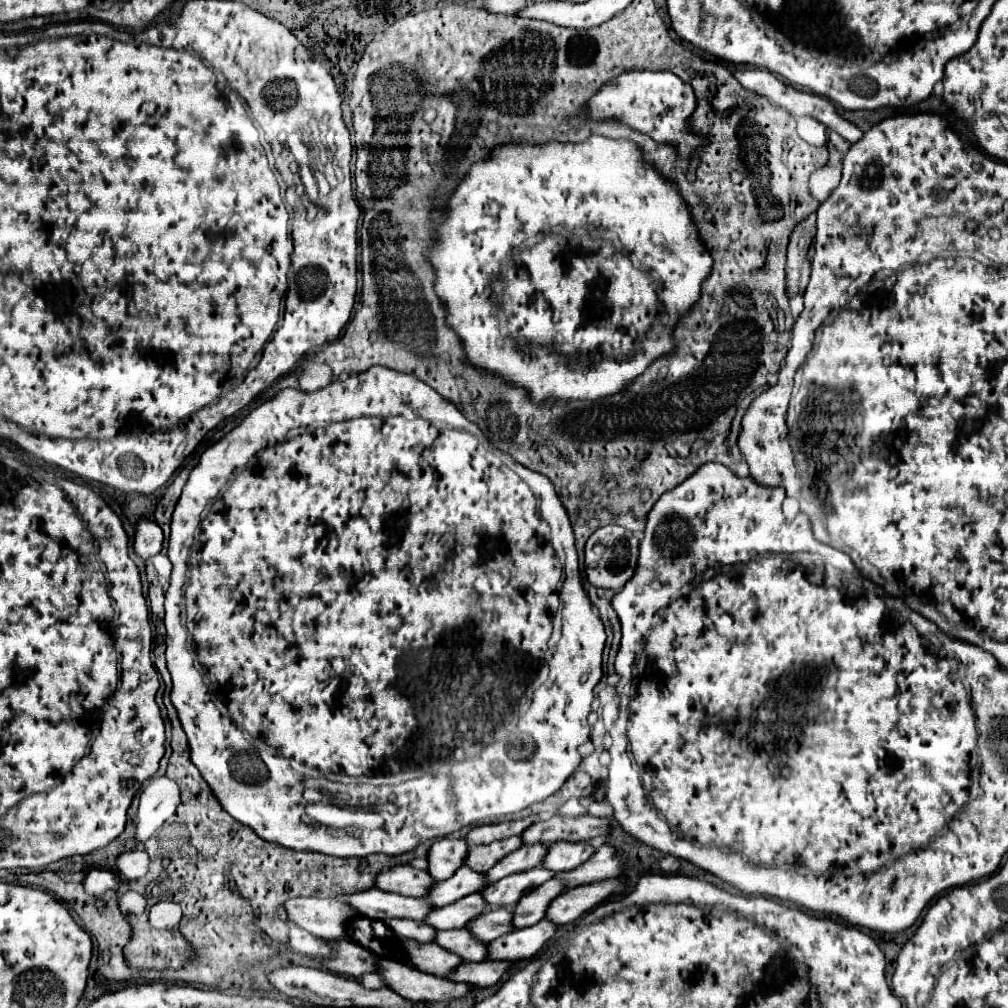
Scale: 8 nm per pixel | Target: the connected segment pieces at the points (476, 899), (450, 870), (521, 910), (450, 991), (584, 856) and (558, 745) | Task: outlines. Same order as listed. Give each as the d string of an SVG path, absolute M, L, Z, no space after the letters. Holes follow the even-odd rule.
M476 893L476 895L468 895L452 905L440 907L436 911L432 911L432 915L428 915L426 923L430 923L436 929L460 929L466 927L472 919L476 919L478 915L482 915L486 911L486 899Z
M440 839L434 841L428 853L428 873L436 881L452 877L468 857L468 843L464 839Z
M550 879L548 883L542 883L540 887L532 889L528 895L524 895L524 899L520 899L518 907L514 909L514 927L522 929L522 927L530 927L538 921L544 919L552 899L556 899L558 895L564 893L566 883L562 879Z
M380 959L380 973L390 989L410 1001L450 1001L466 997L470 991L464 983L454 983L452 979L424 973L394 959Z
M586 841L580 843L552 843L548 849L548 855L544 859L544 867L560 873L560 871L572 871L574 867L580 867L594 855L594 847Z
M374 365L368 371L362 371L362 373L354 375L354 377L348 377L346 381L334 381L328 387L312 391L312 393L306 393L306 391L300 391L300 389L282 389L276 397L272 397L270 401L266 401L260 407L256 407L238 427L234 427L226 437L222 437L216 445L208 447L202 453L200 463L192 469L192 473L188 477L188 483L186 483L184 491L182 491L178 503L176 503L176 509L172 513L170 539L168 539L168 557L170 557L172 565L174 565L174 569L172 569L172 575L170 575L170 585L178 587L178 589L174 593L170 593L172 599L168 599L168 595L166 595L166 617L164 617L164 623L166 623L166 663L168 663L168 671L172 675L172 685L174 685L172 693L170 693L170 699L172 699L172 705L176 707L176 711L178 711L178 717L180 717L180 723L184 727L184 733L188 735L192 763L200 769L202 777L212 787L212 791L218 797L220 805L236 821L252 827L256 831L256 835L260 835L262 839L274 841L278 845L294 849L294 851L324 853L324 851L340 851L340 847L344 847L344 851L348 851L348 855L346 853L340 853L340 855L338 853L324 853L324 855L334 855L334 857L364 857L364 855L354 855L354 853L370 853L370 855L372 853L384 853L384 855L392 855L394 857L394 855L402 855L402 853L414 851L426 839L446 837L446 835L450 835L454 831L460 831L462 827L474 825L474 823L478 823L482 819L490 819L490 815L492 817L512 815L512 813L518 813L518 811L526 809L528 805L532 805L536 801L544 801L546 797L554 795L566 783L566 779L578 769L578 765L582 761L582 757L578 753L578 747L590 739L590 725L588 725L586 717L590 713L590 703L594 699L594 687L602 679L602 651L604 651L604 645L606 645L606 631L604 631L604 625L602 625L600 617L594 613L594 607L592 607L592 601L590 601L588 593L582 587L582 575L580 575L580 567L578 567L578 553L576 553L576 547L574 547L574 533L572 533L568 515L566 515L560 499L554 495L552 483L544 475L534 473L534 471L522 467L520 463L516 463L514 469L510 465L514 465L512 459L506 453L494 449L490 445L490 441L486 439L486 435L482 435L482 431L478 429L478 425L470 423L458 411L458 407L454 403L450 403L444 397L440 397L432 387L428 387L426 383L422 383L420 379L416 379L414 375L396 373L396 371L392 371L388 367L380 367L380 365ZM548 644L555 645L555 653L554 657L552 657L552 663L550 663L548 681L544 685L532 689L532 693L534 693L534 699L532 699L532 695L528 693L528 685L534 681L534 673L536 673L536 661L534 659L544 659L546 657L546 647L548 647ZM530 699L532 699L530 709L516 723L516 719L512 719L512 707L516 707L518 703L530 703ZM406 761L414 763L414 765L416 763L418 765L428 763L426 765L428 773L420 773L420 777L414 779L414 789L408 789L408 794L403 794L402 799L395 801L395 804L398 805L398 811L394 815L392 813L383 813L385 812L383 805L379 805L373 810L380 811L380 814L384 817L384 827L374 829L374 831L350 833L350 831L326 829L326 827L318 825L316 821L308 819L305 811L306 806L309 803L320 801L323 797L325 779L324 777L312 777L315 771L316 773L322 773L322 775L326 775L326 773L388 775L392 771L400 771Z

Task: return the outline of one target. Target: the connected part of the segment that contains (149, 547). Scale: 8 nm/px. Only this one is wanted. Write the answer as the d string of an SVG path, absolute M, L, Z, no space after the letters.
M142 515L136 523L136 533L134 533L134 549L142 559L154 557L162 549L162 529L158 523L154 523L152 517Z

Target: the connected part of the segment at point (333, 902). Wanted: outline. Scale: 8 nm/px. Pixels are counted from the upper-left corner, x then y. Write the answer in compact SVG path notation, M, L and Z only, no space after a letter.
M290 899L284 903L288 919L324 939L346 939L346 923L358 915L338 899Z

